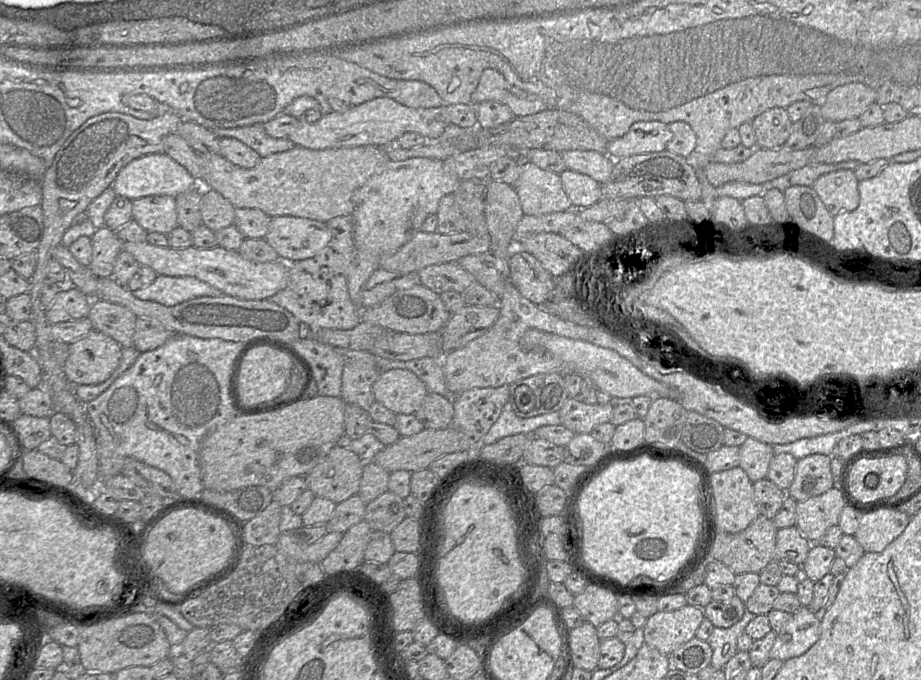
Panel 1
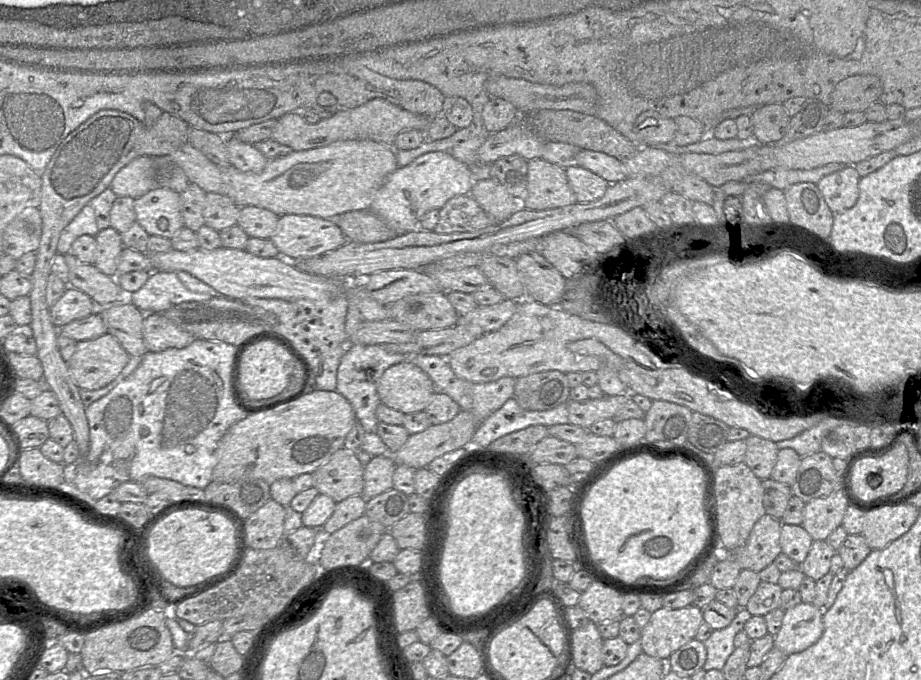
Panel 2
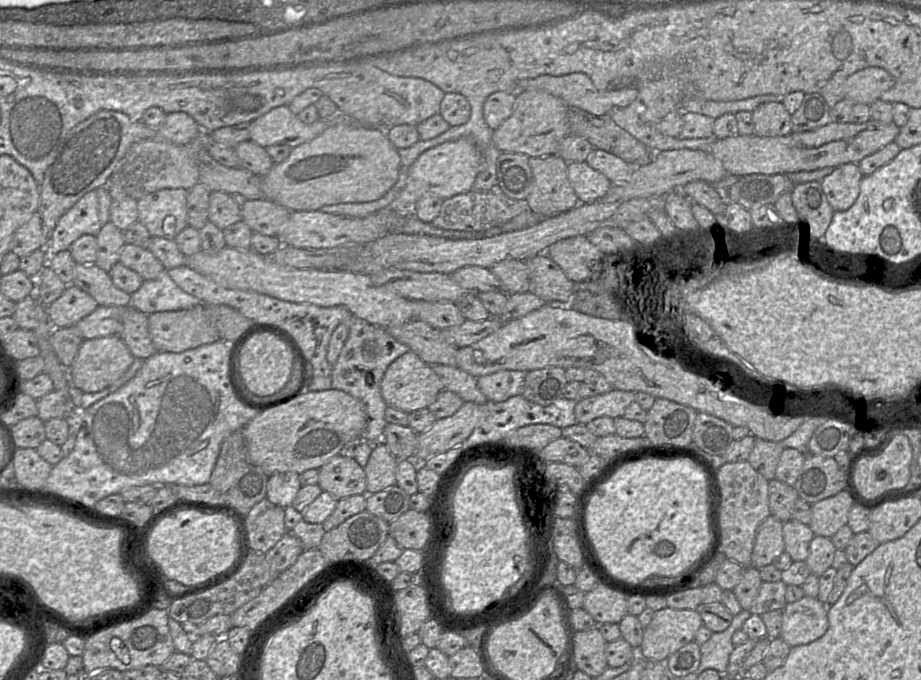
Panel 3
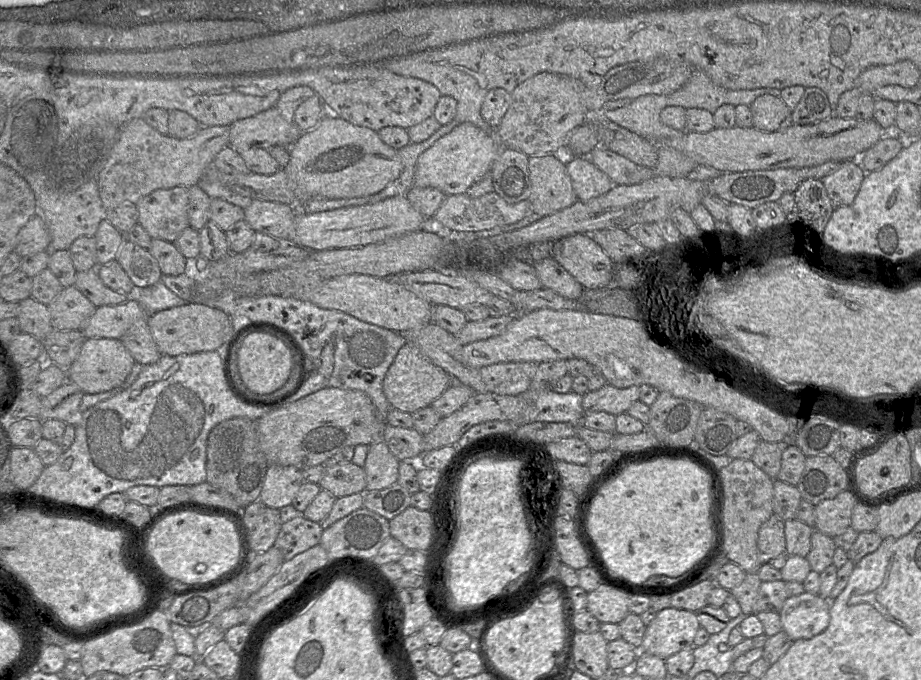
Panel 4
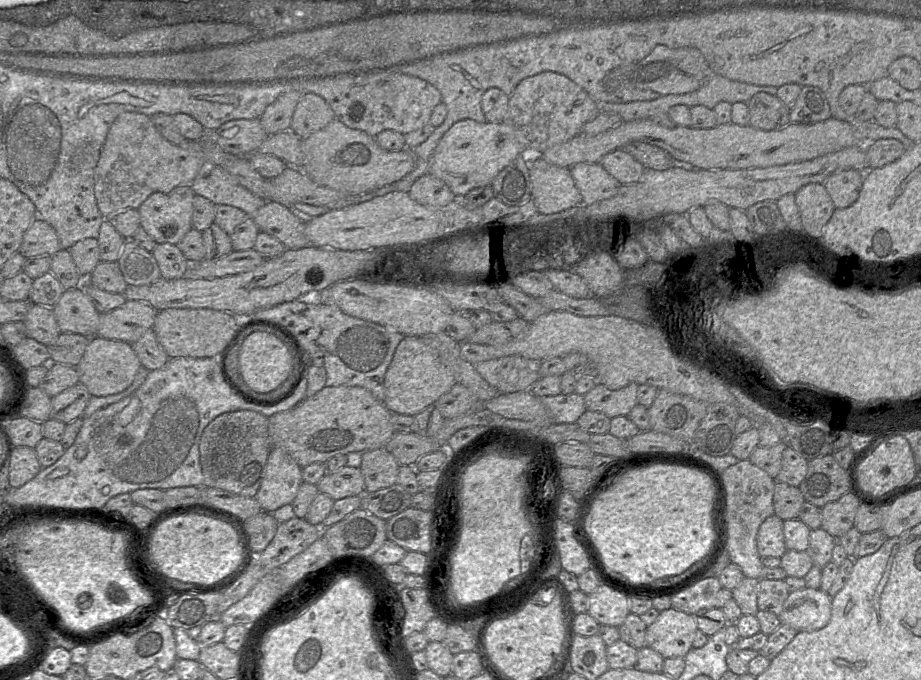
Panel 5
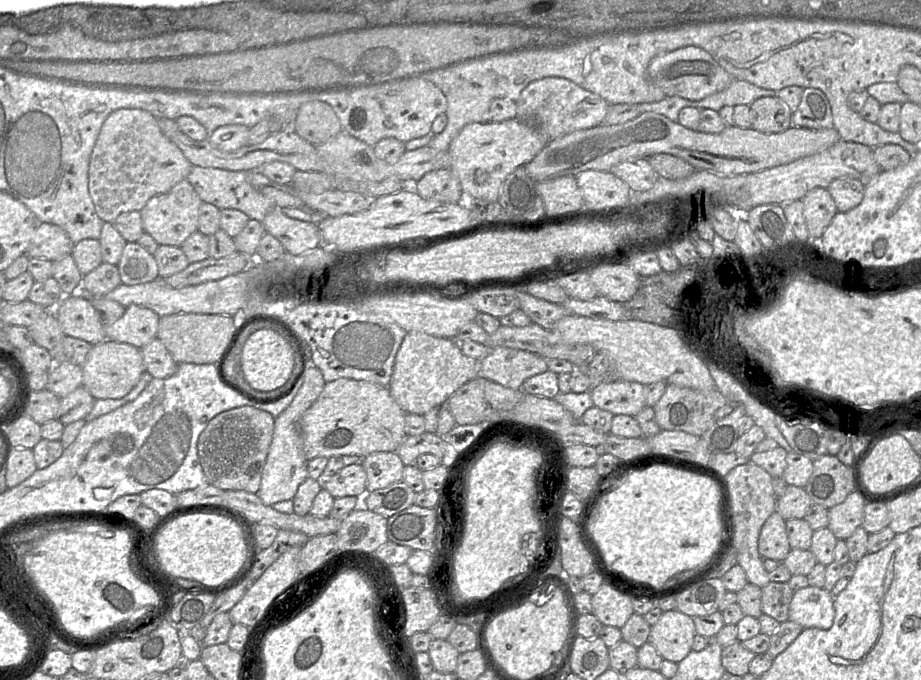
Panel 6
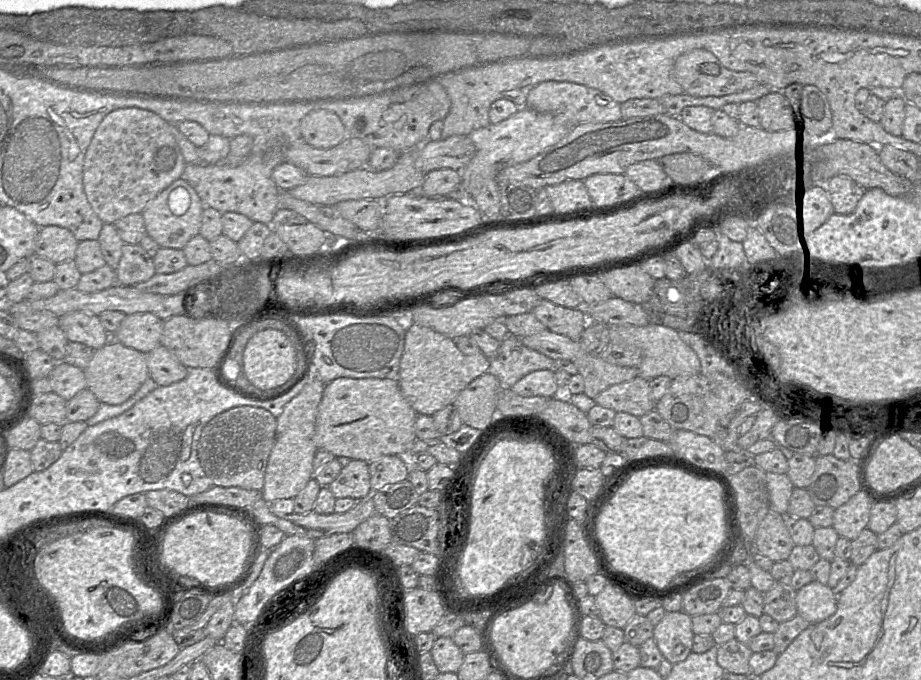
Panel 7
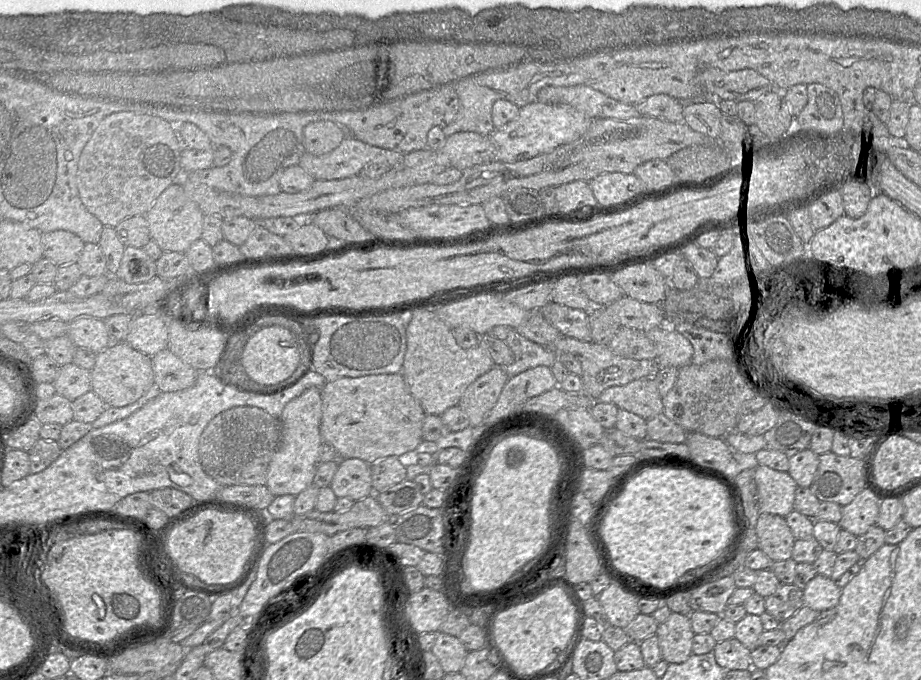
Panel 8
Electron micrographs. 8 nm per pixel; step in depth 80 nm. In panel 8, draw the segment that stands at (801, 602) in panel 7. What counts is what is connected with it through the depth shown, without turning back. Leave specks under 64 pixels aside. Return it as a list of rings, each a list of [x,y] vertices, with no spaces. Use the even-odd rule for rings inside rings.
[[[817,574],[803,589],[804,606],[817,612],[831,609],[838,604],[841,590],[836,581]]]

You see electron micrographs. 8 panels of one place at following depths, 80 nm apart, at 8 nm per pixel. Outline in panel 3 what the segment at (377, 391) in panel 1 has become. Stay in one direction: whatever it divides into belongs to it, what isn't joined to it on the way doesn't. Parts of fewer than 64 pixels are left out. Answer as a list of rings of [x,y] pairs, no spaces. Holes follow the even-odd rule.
[[[411,350],[395,359],[386,369],[380,382],[380,391],[387,407],[410,413],[428,408],[444,389],[443,383],[430,364]]]

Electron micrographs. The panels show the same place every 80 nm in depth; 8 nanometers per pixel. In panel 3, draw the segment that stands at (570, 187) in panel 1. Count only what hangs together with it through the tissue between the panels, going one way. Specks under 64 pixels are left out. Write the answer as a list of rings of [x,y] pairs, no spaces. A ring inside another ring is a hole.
[[[569,162],[567,175],[579,203],[601,200],[611,188],[611,182],[586,162]]]

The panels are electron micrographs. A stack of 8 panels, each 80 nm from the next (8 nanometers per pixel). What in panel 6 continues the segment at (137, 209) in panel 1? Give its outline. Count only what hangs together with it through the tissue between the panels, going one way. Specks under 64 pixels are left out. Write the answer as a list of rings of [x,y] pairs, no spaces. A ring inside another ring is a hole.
[[[187,179],[181,180],[169,192],[153,196],[140,210],[144,232],[148,233],[159,245],[180,247],[182,243],[198,230],[199,208],[202,201]]]

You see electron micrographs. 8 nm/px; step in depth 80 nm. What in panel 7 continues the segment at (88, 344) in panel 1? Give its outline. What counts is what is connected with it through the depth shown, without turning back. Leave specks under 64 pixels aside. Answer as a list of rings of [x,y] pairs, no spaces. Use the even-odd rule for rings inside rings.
[[[112,338],[103,347],[94,351],[84,373],[87,389],[94,394],[100,404],[108,405],[120,405],[127,401],[149,377],[146,355]]]

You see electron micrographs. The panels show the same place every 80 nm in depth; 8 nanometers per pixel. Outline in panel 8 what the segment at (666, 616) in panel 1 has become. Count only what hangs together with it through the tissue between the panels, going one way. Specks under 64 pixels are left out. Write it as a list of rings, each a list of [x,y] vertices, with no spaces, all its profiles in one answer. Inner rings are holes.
[[[672,612],[655,633],[662,659],[669,664],[685,662],[692,655],[694,634],[689,615]]]

